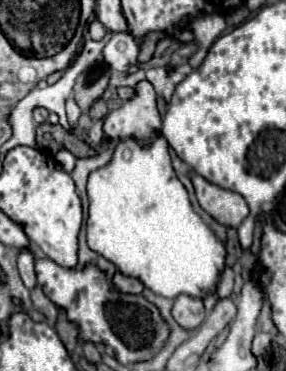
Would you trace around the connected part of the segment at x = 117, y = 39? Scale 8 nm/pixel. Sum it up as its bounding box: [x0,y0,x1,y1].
[103,32,139,72]

